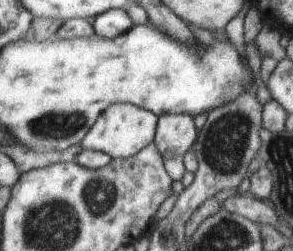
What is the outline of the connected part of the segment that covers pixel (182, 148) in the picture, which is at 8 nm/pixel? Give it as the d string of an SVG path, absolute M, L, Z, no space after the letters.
M163 114L158 119L154 141L163 156L166 172L173 181L181 181L186 172L184 154L195 143L197 132L189 114Z

